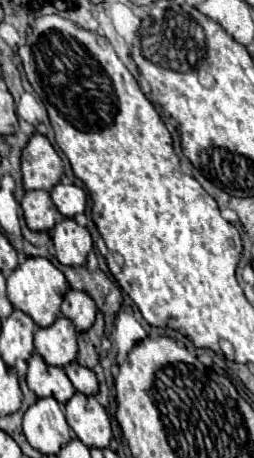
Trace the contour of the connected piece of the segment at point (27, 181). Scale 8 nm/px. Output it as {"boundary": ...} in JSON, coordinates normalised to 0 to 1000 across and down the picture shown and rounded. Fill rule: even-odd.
{"boundary":[[[134,293],[87,328],[87,393],[102,415],[197,419],[244,384],[244,349],[181,297]]]}

